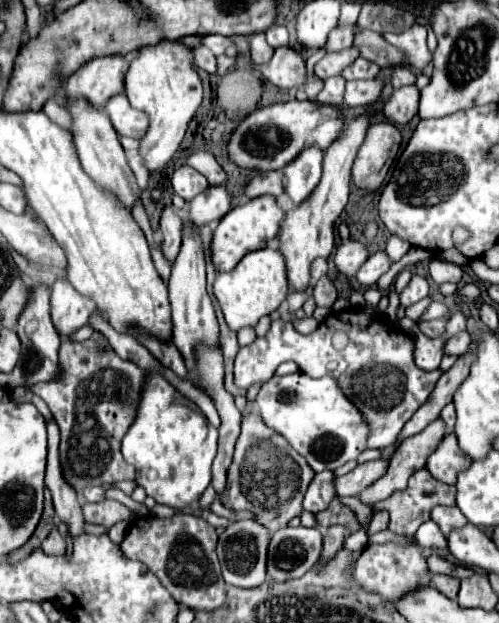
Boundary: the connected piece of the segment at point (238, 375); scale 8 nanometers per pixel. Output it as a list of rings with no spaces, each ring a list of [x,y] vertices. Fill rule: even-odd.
[[[363,308],[331,312],[309,336],[295,332],[291,322],[275,320],[263,338],[257,338],[253,344],[239,350],[235,360],[235,384],[239,388],[249,388],[255,382],[267,382],[277,366],[287,360],[293,360],[307,376],[315,378],[331,374],[339,380],[341,390],[371,424],[367,440],[369,448],[387,448],[395,444],[405,422],[429,398],[441,376],[441,368],[425,372],[415,366],[413,338],[395,330],[389,320],[381,320],[377,314],[367,314]],[[335,332],[345,332],[347,344],[335,346]]]

